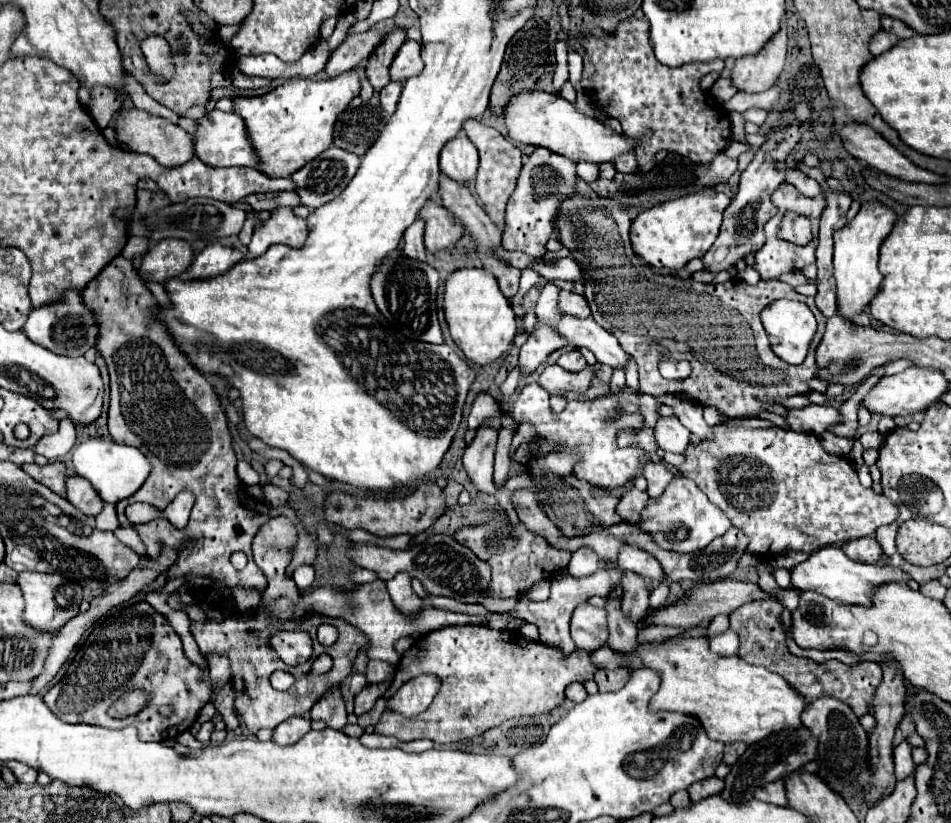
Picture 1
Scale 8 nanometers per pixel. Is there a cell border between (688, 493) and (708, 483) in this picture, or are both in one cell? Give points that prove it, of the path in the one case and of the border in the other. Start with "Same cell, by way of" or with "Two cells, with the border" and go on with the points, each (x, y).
Two cells, with the border (683, 477), (694, 481), (713, 505), (725, 511), (726, 516), (729, 517), (734, 526)

